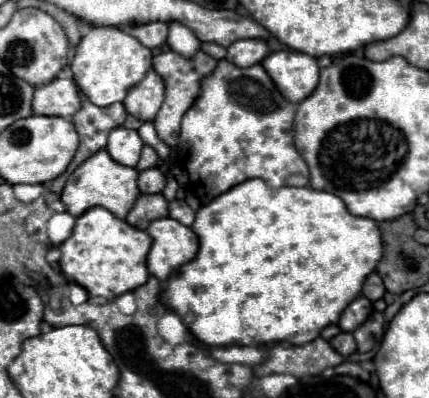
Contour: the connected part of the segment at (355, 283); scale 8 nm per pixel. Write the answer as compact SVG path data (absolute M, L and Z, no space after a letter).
M259 178L245 180L211 204L199 208L191 230L199 236L199 254L173 272L163 302L209 346L261 346L267 342L307 344L325 326L337 324L343 308L361 294L365 278L383 256L377 222L353 216L339 196L303 188L271 188Z

